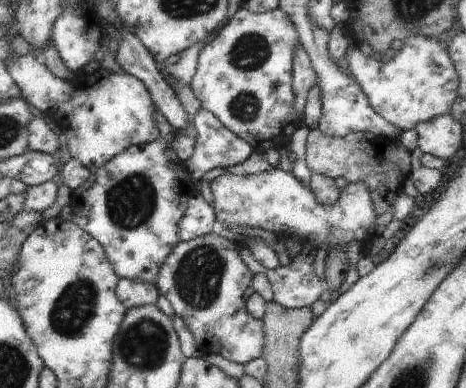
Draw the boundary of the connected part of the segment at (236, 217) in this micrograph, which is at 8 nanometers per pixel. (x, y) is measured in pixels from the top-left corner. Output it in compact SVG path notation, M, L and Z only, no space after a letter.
M274 168L271 172L260 175L237 176L236 174L224 174L211 181L213 192L213 208L216 221L223 224L224 228L236 231L240 227L251 229L263 229L271 231L283 239L292 234L300 236L304 245L314 241L314 249L329 242L327 251L333 246L343 246L349 263L349 270L339 290L340 294L348 291L360 278L358 263L363 256L369 255L371 240L368 240L368 230L374 225L379 216L375 216L370 192L364 182L347 184L341 190L339 200L329 208L323 208L314 197L314 194L305 188L300 179L293 173L287 173Z

